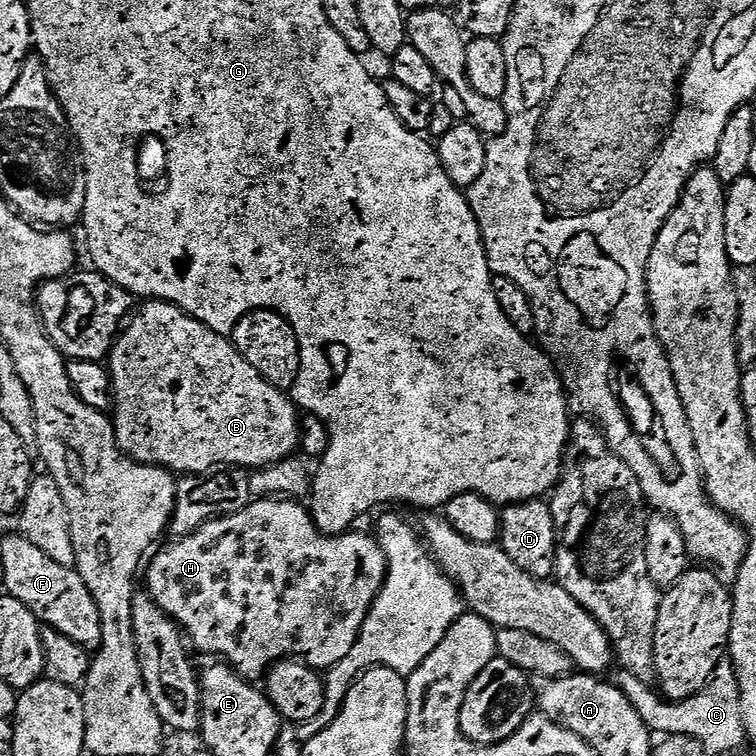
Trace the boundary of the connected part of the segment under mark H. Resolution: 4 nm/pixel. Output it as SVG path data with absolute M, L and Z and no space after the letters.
M292 498L253 499L252 503L242 510L206 522L206 526L194 530L194 534L173 539L171 541L173 544L166 545L160 553L157 551L146 564L146 572L148 568L146 595L164 613L172 617L181 633L186 637L187 643L193 649L196 647L198 651L205 652L208 656L216 656L212 658L223 662L237 676L249 682L263 681L267 677L268 669L273 664L289 658L298 660L302 664L308 664L311 668L317 670L327 670L334 667L338 662L342 662L342 658L346 658L346 654L350 654L350 646L354 646L354 642L362 630L362 622L366 618L370 606L378 598L388 573L386 554L375 535L349 530L342 536L326 536L318 530L318 526L312 521L311 511L305 505L303 508L300 504L303 503Z

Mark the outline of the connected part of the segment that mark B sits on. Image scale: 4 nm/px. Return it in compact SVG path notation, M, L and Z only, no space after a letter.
M150 300L143 305L145 308L135 313L127 321L126 327L116 337L115 344L106 361L108 373L112 375L112 395L114 397L114 427L116 440L120 444L120 451L133 460L142 464L159 464L173 474L208 474L221 466L231 466L245 470L266 468L269 464L277 464L279 460L287 460L300 447L300 421L298 409L292 403L289 393L275 388L270 382L246 362L245 358L232 344L231 339L219 336L202 322L198 322L183 312L178 306L167 304L164 300Z

